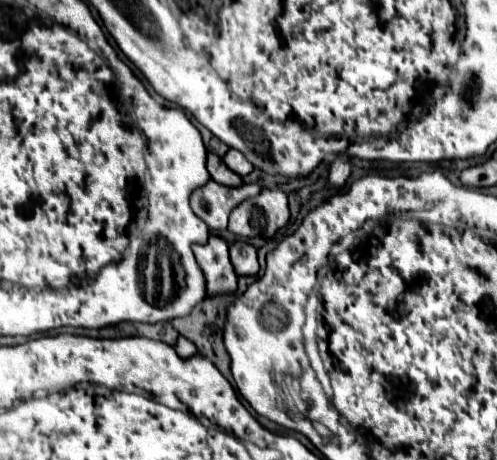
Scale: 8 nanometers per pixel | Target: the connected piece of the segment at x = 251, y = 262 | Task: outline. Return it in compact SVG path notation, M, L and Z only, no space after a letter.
M242 240L234 242L230 246L230 260L232 260L236 274L240 274L240 276L254 276L260 270L258 258L256 258L256 248L248 242L242 242Z

